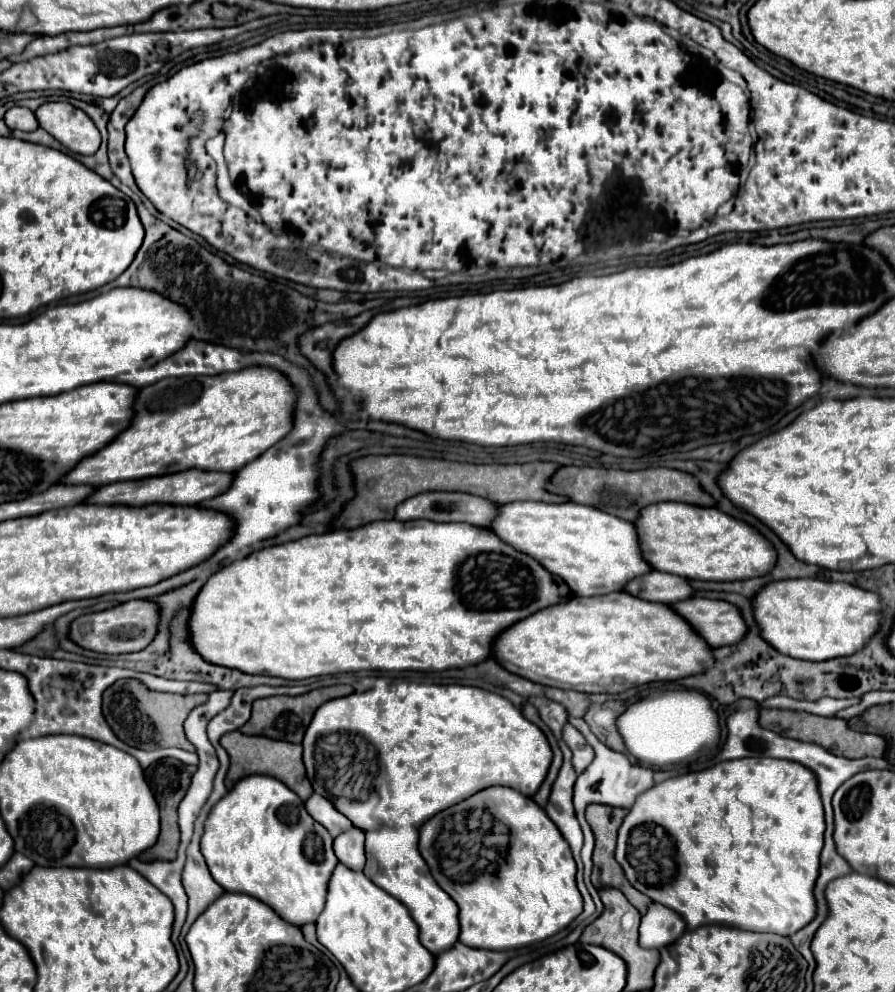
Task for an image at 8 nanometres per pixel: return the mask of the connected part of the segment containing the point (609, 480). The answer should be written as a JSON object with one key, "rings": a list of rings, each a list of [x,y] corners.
{"rings":[[[562,467],[548,483],[546,489],[556,495],[568,495],[574,503],[594,505],[606,513],[622,517],[626,521],[636,521],[640,511],[652,503],[660,501],[682,501],[700,507],[716,505],[716,499],[704,491],[696,475],[668,469],[652,467],[644,471],[618,471],[618,469],[596,469],[596,467]]]}

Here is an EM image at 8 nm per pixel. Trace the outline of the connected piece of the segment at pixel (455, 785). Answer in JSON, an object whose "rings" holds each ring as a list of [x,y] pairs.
{"rings":[[[408,681],[326,701],[314,713],[302,747],[314,793],[332,801],[362,831],[376,825],[420,827],[434,813],[492,785],[512,787],[532,797],[546,779],[552,763],[552,749],[542,729],[528,721],[508,699],[478,687]]]}

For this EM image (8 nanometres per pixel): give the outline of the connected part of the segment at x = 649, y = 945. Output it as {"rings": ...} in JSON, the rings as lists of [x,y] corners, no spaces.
{"rings":[[[652,903],[642,917],[638,945],[642,949],[660,949],[662,945],[674,943],[686,931],[686,923],[672,909]]]}

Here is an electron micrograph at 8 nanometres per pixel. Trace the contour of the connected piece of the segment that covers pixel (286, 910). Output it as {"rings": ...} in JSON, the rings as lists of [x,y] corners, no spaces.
{"rings":[[[250,775],[240,779],[226,797],[210,811],[202,835],[202,855],[208,863],[210,873],[214,873],[214,881],[232,893],[252,895],[266,905],[270,905],[284,921],[292,925],[314,923],[324,909],[328,881],[338,865],[338,859],[332,851],[330,833],[314,821],[304,801],[292,793],[282,781],[268,775]]]}

